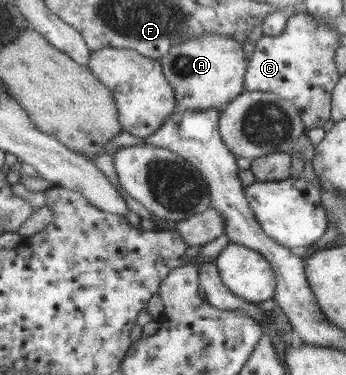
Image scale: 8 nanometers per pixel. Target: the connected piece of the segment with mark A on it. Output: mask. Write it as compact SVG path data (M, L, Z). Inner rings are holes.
M204 32L193 36L187 42L173 44L165 56L158 59L165 80L173 89L176 109L205 111L209 108L222 109L241 91L246 69L245 54L242 46L233 38L220 34Z

